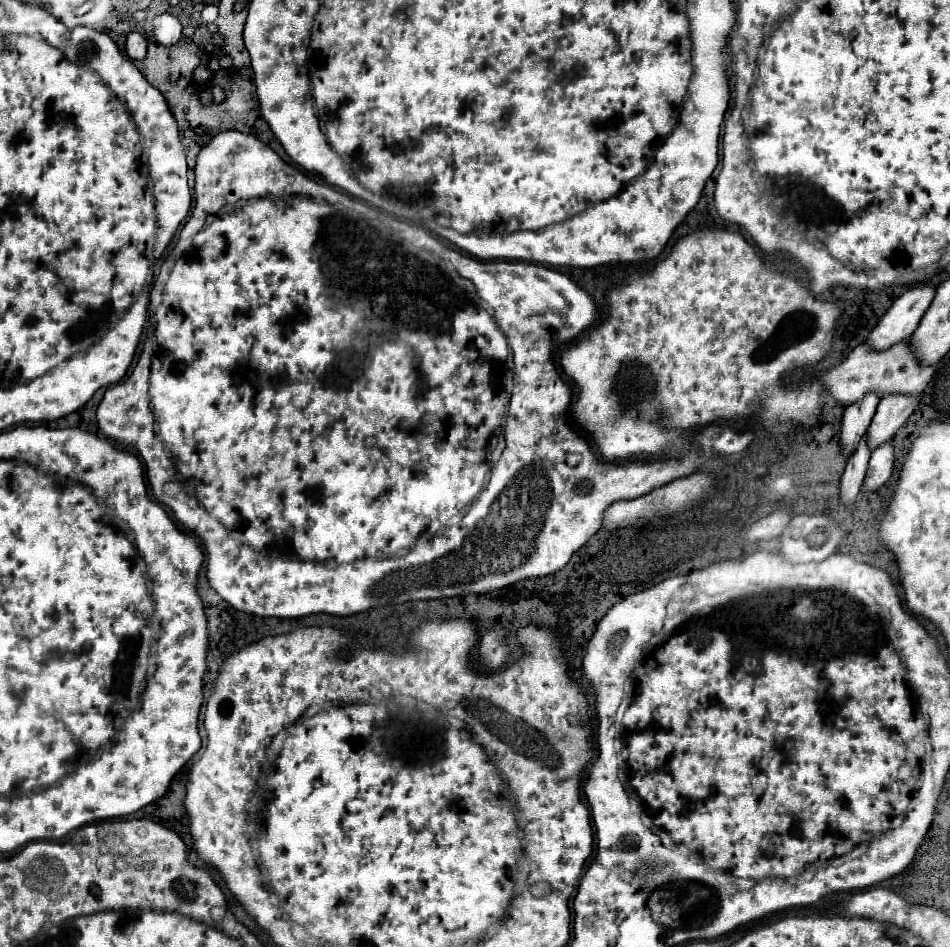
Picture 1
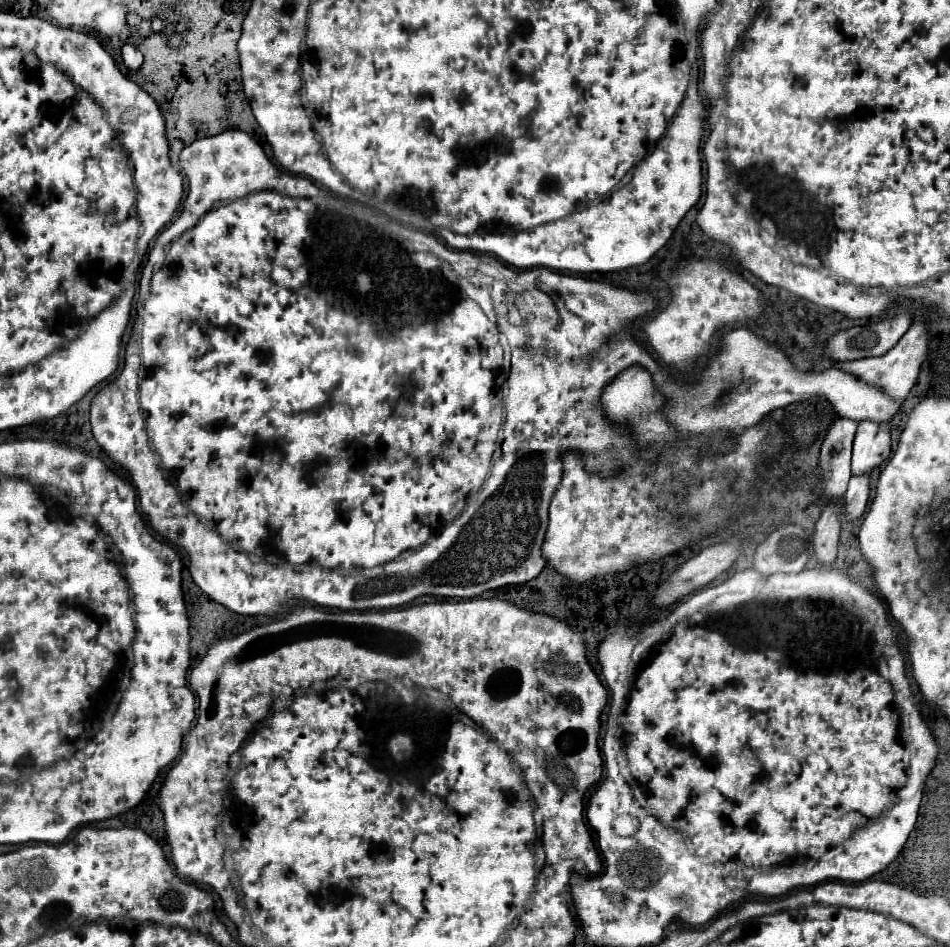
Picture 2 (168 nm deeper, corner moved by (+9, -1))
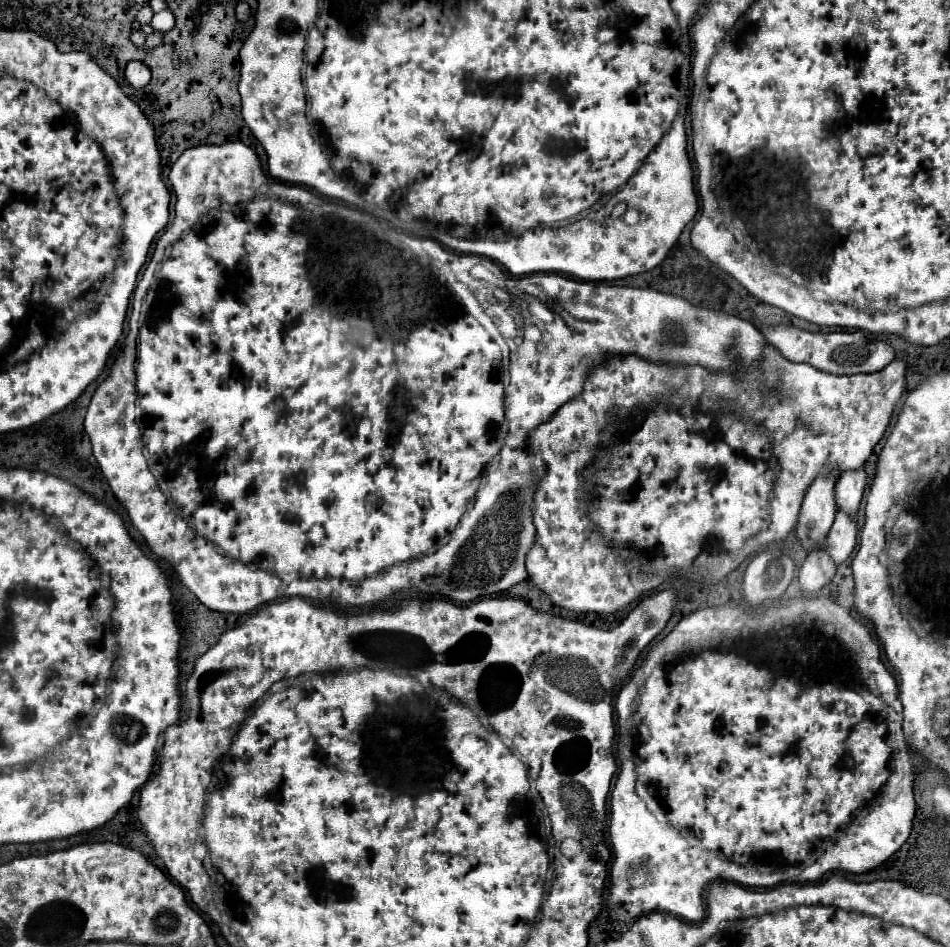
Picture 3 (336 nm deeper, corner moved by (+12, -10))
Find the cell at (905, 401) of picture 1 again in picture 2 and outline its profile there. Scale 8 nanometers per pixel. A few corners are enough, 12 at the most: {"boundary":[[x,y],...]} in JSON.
{"boundary":[[888,423],[858,425],[852,475],[868,475],[890,455]]}

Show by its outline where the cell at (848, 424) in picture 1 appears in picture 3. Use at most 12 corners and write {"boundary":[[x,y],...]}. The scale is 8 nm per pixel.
{"boundary":[[835,472],[817,476],[799,512],[797,536],[823,546],[835,520]]}

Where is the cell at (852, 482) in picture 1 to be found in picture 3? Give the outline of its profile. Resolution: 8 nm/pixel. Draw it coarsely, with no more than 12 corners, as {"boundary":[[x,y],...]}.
{"boundary":[[823,548],[811,550],[799,570],[805,592],[817,592],[835,576]]}

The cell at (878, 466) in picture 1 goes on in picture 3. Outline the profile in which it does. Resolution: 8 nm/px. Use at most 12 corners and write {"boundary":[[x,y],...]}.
{"boundary":[[839,510],[825,550],[835,564],[851,556],[857,520]]}

